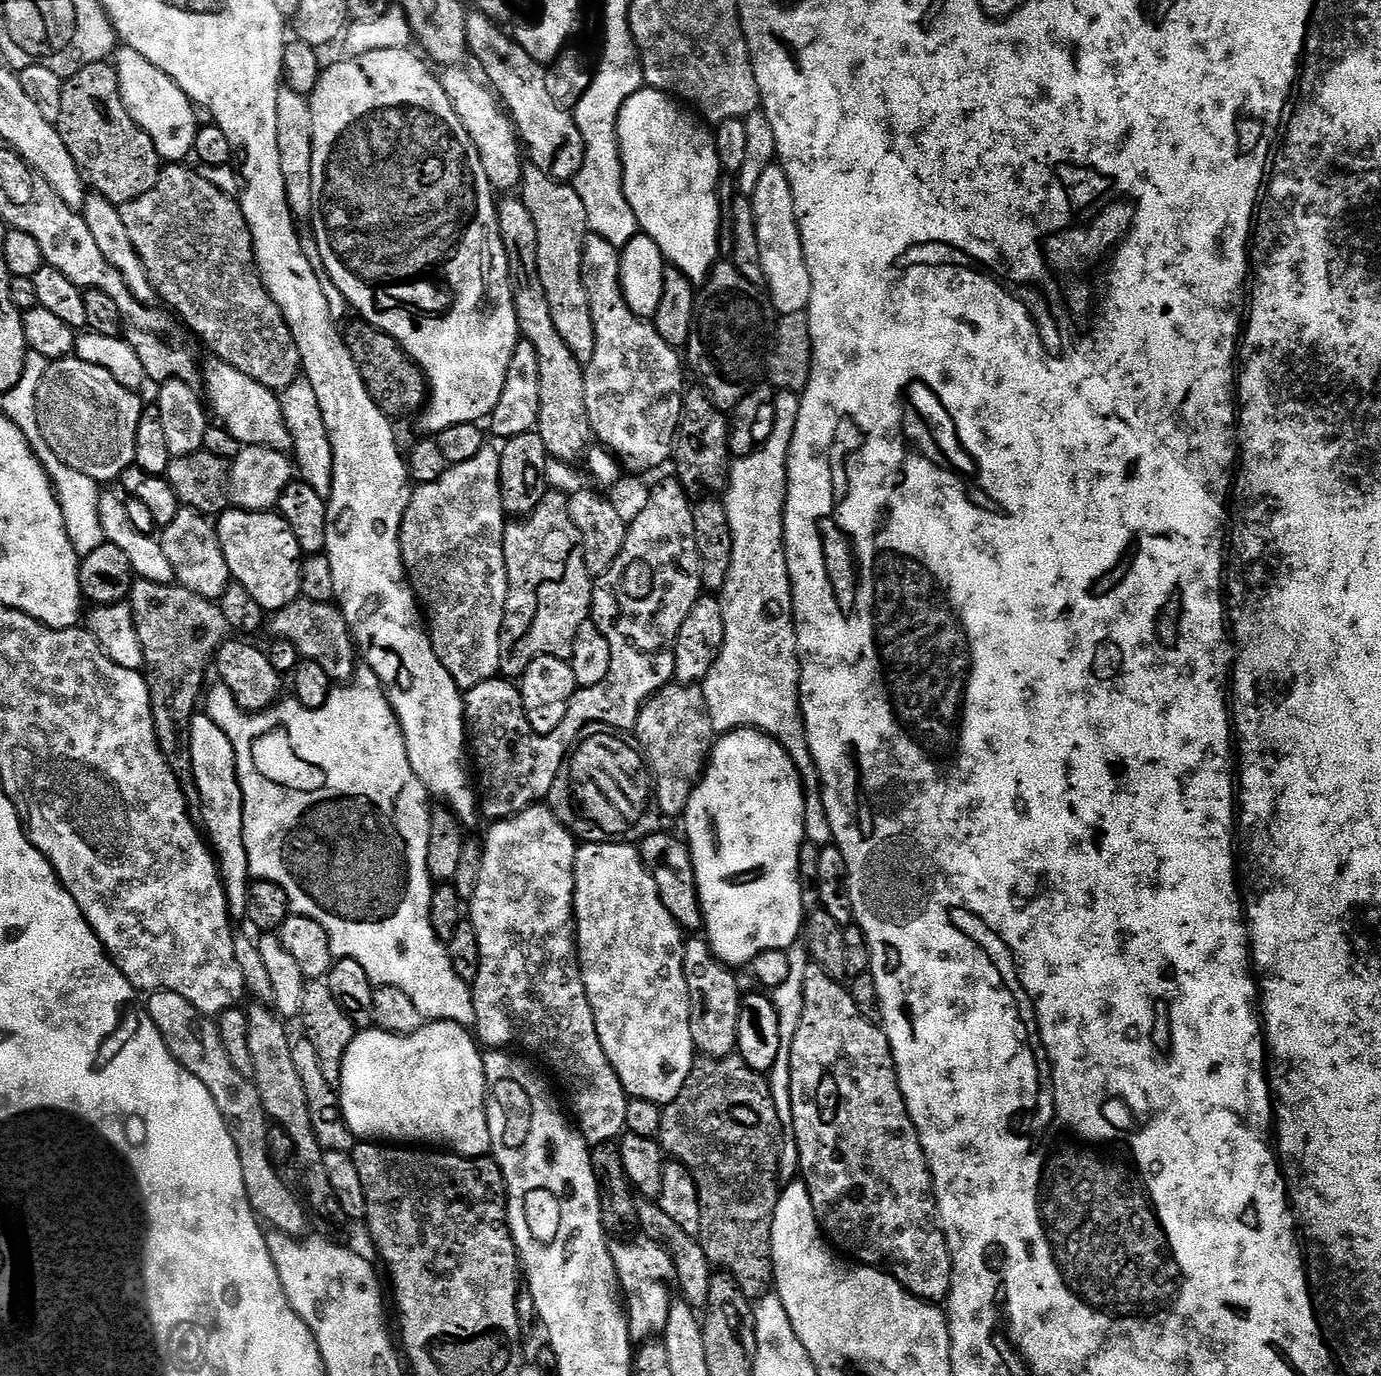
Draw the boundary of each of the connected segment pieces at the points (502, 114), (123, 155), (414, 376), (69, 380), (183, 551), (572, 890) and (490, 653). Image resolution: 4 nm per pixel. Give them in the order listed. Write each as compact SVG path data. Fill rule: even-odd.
M448 66L443 72L439 82L452 99L452 105L462 126L466 126L466 130L472 135L474 146L482 158L482 170L486 170L493 189L512 187L515 189L522 176L522 163L520 164L522 144L511 116L502 107L495 91L483 79L475 80L464 66Z
M101 62L86 66L66 80L58 131L77 168L99 195L112 204L123 206L146 194L158 182L162 161L150 134L143 132L130 118L120 97L115 67Z
M379 330L364 331L368 332L357 334L357 344L353 343L350 351L353 365L360 369L366 390L370 390L370 398L374 398L376 405L390 418L415 417L425 407L430 395L424 372L392 336Z
M75 358L53 360L34 391L37 424L42 438L66 467L97 482L119 481L123 472L136 464L136 435L146 412L143 402L136 396L139 395L133 389L122 386L102 366L90 366L90 362Z
M180 510L176 517L162 528L162 533L164 537L160 536L158 540L160 549L169 560L175 579L185 588L194 590L194 594L218 602L228 585L233 583L233 579L230 566L226 566L226 558L220 549L220 541L216 539L213 521L207 515Z
M539 802L516 813L515 816L497 820L491 825L488 837L484 840L484 856L479 857L481 873L478 874L477 889L470 901L472 907L472 932L476 935L476 948L480 951L480 965L476 968L476 984L471 985L472 1001L476 1011L476 1023L474 1025L475 1035L481 1045L492 1050L508 1050L525 1048L533 1052L540 1060L545 1060L552 1067L554 1075L560 1079L568 1100L572 1103L571 1115L578 1125L579 1131L583 1132L585 1140L589 1145L604 1144L607 1140L615 1141L625 1131L626 1106L630 1099L625 1092L618 1074L613 1070L612 1063L608 1060L606 1050L598 1038L596 1019L592 1013L592 1007L588 1001L588 995L584 989L584 978L580 975L580 961L576 947L576 922L574 919L574 905L576 903L576 849L578 847L577 837L573 829L567 823L564 824L547 808L547 803Z
M485 446L470 458L470 462L453 464L448 466L437 481L419 485L413 491L408 509L404 515L404 521L400 527L400 553L404 559L404 570L408 573L408 579L412 589L416 592L417 601L422 605L426 613L426 627L428 635L432 638L434 654L446 666L446 670L454 678L456 685L462 690L467 690L493 679L500 668L500 640L504 631L504 607L508 597L508 571L504 565L504 530L506 527L506 513L504 511L504 498L500 486L500 453L492 446Z

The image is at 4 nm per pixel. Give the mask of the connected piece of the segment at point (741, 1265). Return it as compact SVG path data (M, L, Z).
M738 1054L721 1058L700 1058L697 1059L696 1065L692 1067L690 1078L686 1082L686 1086L682 1090L682 1094L678 1094L678 1098L674 1098L668 1105L667 1111L672 1112L708 1112L708 1120L704 1120L700 1124L700 1128L696 1124L672 1124L665 1122L660 1128L658 1143L665 1153L673 1161L680 1161L684 1164L691 1176L696 1181L697 1194L700 1200L700 1232L698 1235L699 1243L704 1248L705 1254L712 1266L723 1270L736 1280L738 1286L749 1298L759 1298L769 1291L770 1285L773 1283L772 1274L772 1223L774 1222L774 1210L776 1203L782 1191L782 1179L780 1180L780 1143L784 1140L784 1132L786 1136L786 1128L780 1125L780 1112L776 1109L776 1100L772 1097L772 1088L767 1084L765 1077L761 1073L755 1072L746 1061L741 1059Z

